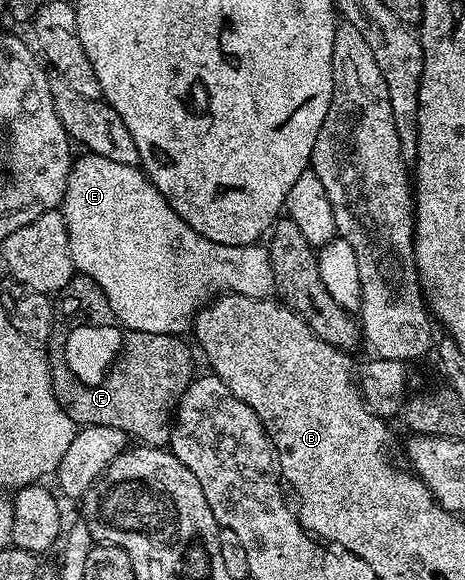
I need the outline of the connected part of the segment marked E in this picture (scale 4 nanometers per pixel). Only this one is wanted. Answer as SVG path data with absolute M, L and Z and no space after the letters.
M88 151L80 154L82 157L72 162L69 166L69 178L65 188L65 197L59 206L59 212L65 216L67 223L67 235L71 243L71 259L73 268L80 276L89 277L101 288L111 311L117 317L118 322L126 330L134 329L137 333L157 333L156 335L182 335L188 334L198 313L209 304L210 301L227 293L242 293L245 297L255 297L265 299L274 292L273 272L269 262L269 251L264 244L254 243L251 245L224 245L215 243L199 231L195 231L180 217L175 210L167 203L167 199L153 184L138 166L128 165L127 163L115 163L112 159L103 159L103 155L95 155Z

